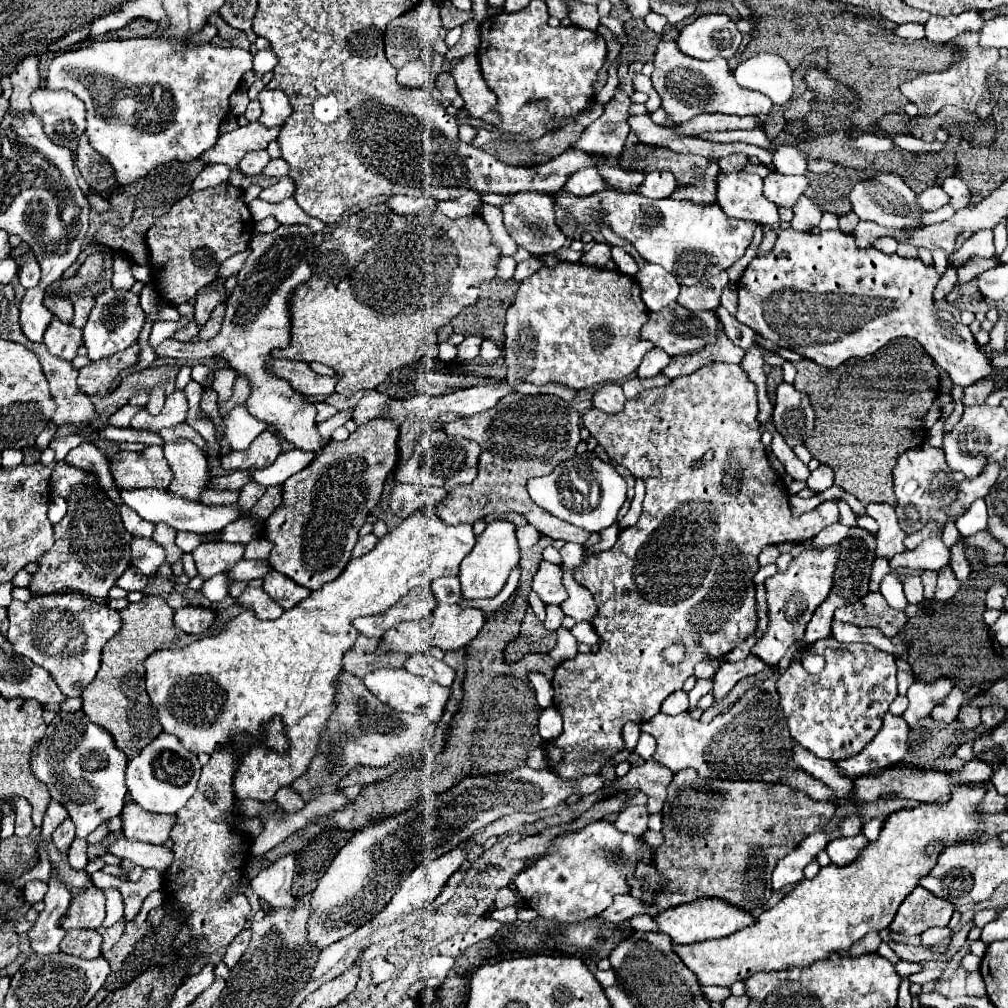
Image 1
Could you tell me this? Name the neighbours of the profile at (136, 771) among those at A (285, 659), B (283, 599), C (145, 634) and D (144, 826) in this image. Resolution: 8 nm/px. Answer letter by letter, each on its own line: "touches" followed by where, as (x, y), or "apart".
A: touches (181, 742)
B: apart
C: touches (145, 746)
D: touches (149, 810)

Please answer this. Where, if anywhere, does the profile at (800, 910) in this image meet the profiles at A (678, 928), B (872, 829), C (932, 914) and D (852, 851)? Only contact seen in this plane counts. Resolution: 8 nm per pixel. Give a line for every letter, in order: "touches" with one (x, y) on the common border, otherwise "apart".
A: touches (715, 938)
B: touches (878, 833)
C: touches (900, 905)
D: touches (853, 860)

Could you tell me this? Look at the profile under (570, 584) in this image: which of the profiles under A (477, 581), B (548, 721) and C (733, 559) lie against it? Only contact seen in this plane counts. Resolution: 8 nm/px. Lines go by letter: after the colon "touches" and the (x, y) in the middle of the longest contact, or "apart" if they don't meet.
A: apart
B: apart
C: touches (588, 592)

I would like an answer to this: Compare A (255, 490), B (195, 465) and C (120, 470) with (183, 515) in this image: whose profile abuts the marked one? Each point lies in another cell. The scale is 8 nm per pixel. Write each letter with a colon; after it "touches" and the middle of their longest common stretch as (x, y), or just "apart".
A: touches (239, 509)
B: touches (182, 497)
C: touches (143, 488)

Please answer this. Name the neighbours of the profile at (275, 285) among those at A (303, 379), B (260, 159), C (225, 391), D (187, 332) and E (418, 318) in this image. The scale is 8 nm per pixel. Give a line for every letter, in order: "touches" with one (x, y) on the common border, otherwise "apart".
A: touches (283, 378)
B: apart
C: touches (234, 370)
D: touches (181, 340)
E: touches (290, 319)

